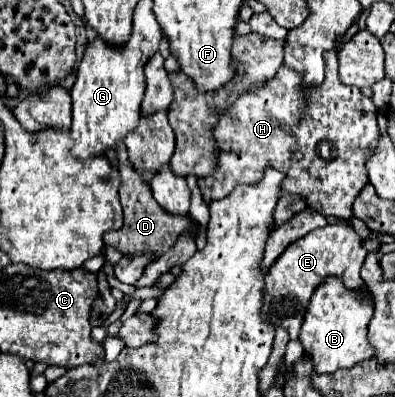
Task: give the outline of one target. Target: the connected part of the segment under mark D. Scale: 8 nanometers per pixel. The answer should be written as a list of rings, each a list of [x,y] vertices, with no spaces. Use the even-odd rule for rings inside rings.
[[[120,142],[120,146],[116,146],[116,156],[118,156],[118,170],[120,170],[120,176],[122,176],[120,202],[124,206],[124,226],[120,230],[114,230],[114,232],[104,234],[104,242],[106,244],[114,246],[122,254],[132,254],[132,252],[140,252],[140,250],[152,250],[152,252],[164,254],[164,252],[168,252],[174,246],[174,242],[182,236],[182,232],[188,232],[192,228],[192,234],[198,236],[200,228],[198,228],[196,222],[190,220],[190,216],[180,218],[180,216],[168,214],[152,198],[152,190],[150,190],[148,182],[144,182],[140,178],[140,174],[136,174],[134,166],[130,164],[124,142]],[[166,236],[172,236],[172,238],[166,238]]]

